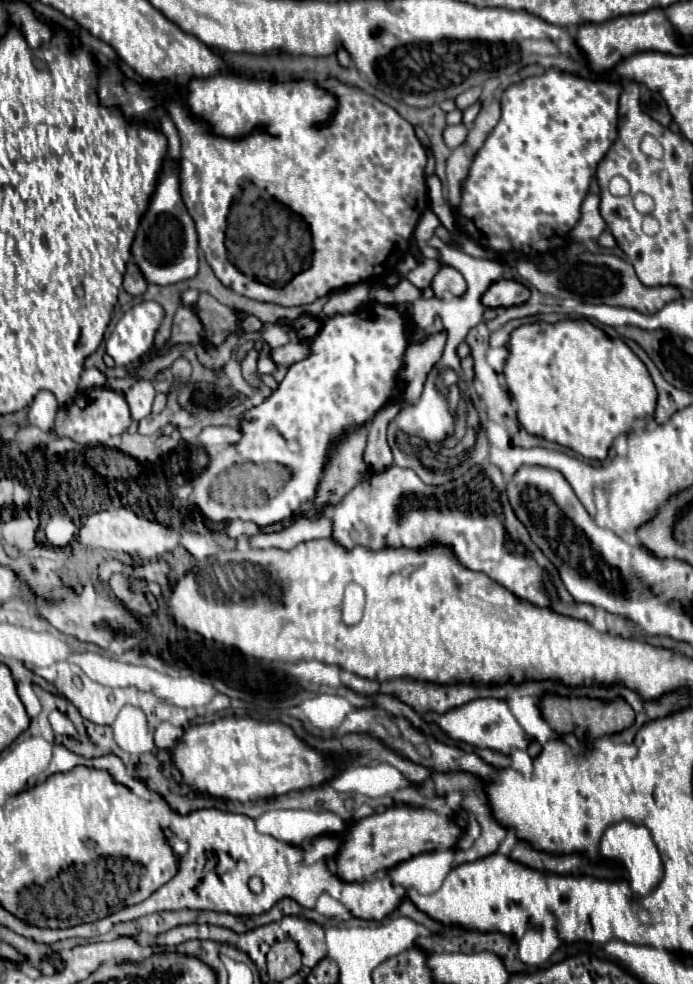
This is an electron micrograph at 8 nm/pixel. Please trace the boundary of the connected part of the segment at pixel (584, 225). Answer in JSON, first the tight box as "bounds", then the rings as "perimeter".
{"bounds":[571,193,607,241],"perimeter":[[[589,193],[585,197],[583,207],[581,207],[581,219],[575,225],[575,231],[571,231],[571,239],[573,241],[599,239],[599,235],[607,229],[607,223],[601,217],[601,211],[599,211],[599,203],[601,203],[601,197],[599,195]]]}

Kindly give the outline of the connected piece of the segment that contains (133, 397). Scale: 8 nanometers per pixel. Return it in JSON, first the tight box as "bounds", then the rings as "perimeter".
{"bounds":[125,379,155,421],"perimeter":[[[139,379],[125,393],[125,399],[131,407],[131,417],[135,421],[141,421],[143,417],[147,417],[151,413],[151,405],[153,405],[153,399],[155,399],[155,387],[147,379]]]}

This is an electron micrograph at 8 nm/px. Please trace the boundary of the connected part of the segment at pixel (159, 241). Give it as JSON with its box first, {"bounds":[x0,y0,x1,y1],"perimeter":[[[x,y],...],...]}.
{"bounds":[133,161,197,285],"perimeter":[[[165,161],[159,175],[159,187],[151,197],[151,207],[141,219],[133,243],[133,259],[149,283],[171,285],[191,279],[197,273],[197,233],[179,193],[179,165]]]}

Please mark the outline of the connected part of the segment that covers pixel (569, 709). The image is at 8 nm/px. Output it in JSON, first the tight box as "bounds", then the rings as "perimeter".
{"bounds":[541,695,635,737],"perimeter":[[[543,695],[541,697],[541,715],[549,723],[551,729],[557,733],[577,733],[577,735],[591,735],[601,737],[609,733],[617,733],[625,727],[629,727],[635,721],[635,711],[631,705],[617,697],[613,701],[601,701],[591,697],[561,697],[561,695]]]}

